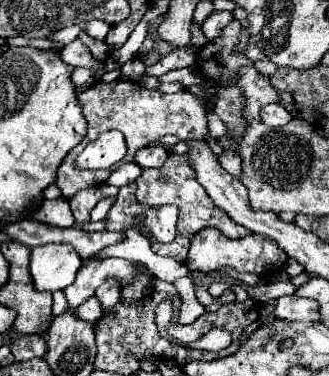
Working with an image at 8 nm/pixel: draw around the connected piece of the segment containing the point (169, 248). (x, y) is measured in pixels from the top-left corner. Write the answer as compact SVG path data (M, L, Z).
M170 154L168 160L160 168L142 170L142 176L136 180L136 184L138 184L136 198L140 202L144 202L148 206L176 204L180 208L180 214L178 214L178 234L176 234L174 242L160 244L153 239L151 240L152 252L156 252L158 256L170 256L170 258L176 258L178 262L184 262L192 236L196 232L200 232L202 228L206 228L206 226L218 228L228 238L244 238L244 236L250 234L248 228L236 224L224 210L220 210L220 208L216 208L216 204L212 204L212 198L206 194L202 184L196 180L196 172L192 172L186 154Z

